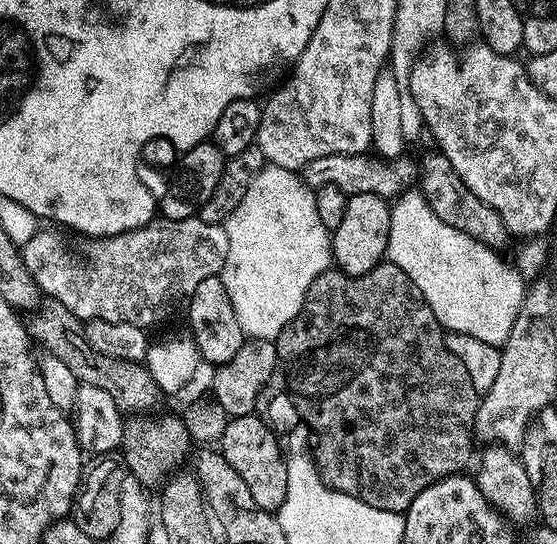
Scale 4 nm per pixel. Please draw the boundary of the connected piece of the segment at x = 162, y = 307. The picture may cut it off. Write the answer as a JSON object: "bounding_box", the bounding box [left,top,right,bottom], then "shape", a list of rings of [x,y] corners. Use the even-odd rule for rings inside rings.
{"bounding_box":[21,216,227,328],"shape":[[[199,216],[187,220],[171,220],[158,217],[148,222],[143,228],[131,232],[116,234],[110,238],[98,238],[90,241],[89,263],[84,266],[57,234],[45,228],[38,229],[31,240],[21,247],[21,255],[27,264],[27,272],[35,276],[42,295],[46,299],[63,304],[82,323],[91,320],[111,320],[119,324],[135,324],[142,328],[157,326],[165,322],[177,309],[184,307],[195,288],[203,280],[220,275],[227,260],[227,232],[224,225],[215,222],[204,222]]]}

